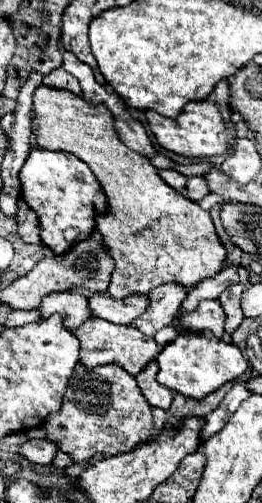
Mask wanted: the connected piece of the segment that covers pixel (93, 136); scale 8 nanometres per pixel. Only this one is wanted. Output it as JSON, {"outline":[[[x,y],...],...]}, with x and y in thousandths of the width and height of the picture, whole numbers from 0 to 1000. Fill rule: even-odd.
{"outline":[[[156,169],[126,189],[126,221],[141,225],[141,233],[126,237],[141,288],[179,300],[256,300],[271,308],[294,308],[340,328],[408,388],[416,419],[370,431],[370,459],[393,467],[401,491],[439,519],[439,535],[408,571],[431,594],[477,594],[508,583],[561,586],[576,575],[622,563],[683,563],[729,575],[851,535],[866,499],[821,463],[805,427],[752,404],[721,400],[706,388],[653,376],[607,352],[599,336],[569,324],[561,312],[500,300],[485,288],[462,284],[431,252],[424,221],[408,221],[401,209],[340,209],[263,181],[195,181],[195,173]]]}

